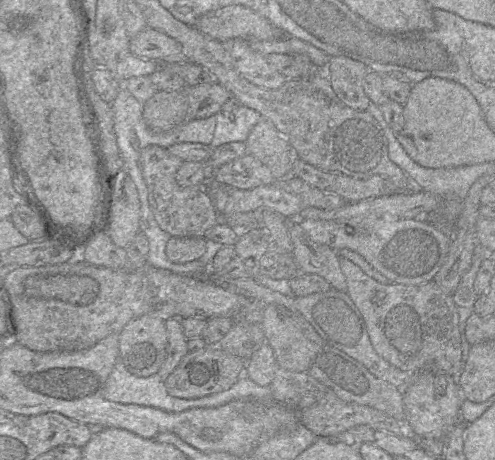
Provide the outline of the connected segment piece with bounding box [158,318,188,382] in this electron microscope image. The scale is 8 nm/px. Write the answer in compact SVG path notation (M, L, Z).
M179 318L169 319L165 321L165 327L168 335L167 355L158 372L164 382L188 353L188 339L183 333L181 320Z

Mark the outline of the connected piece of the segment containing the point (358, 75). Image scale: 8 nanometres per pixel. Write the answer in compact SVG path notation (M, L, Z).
M344 56L330 57L327 65L336 99L356 112L366 111L371 102L363 89L366 65Z

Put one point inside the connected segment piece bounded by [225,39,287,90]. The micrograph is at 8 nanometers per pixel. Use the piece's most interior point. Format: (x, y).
(251, 65)

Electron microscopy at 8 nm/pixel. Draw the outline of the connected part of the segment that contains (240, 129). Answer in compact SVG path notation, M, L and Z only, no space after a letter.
M240 105L230 113L216 114L216 126L209 146L215 149L230 142L246 142L251 129L261 120L254 110Z

